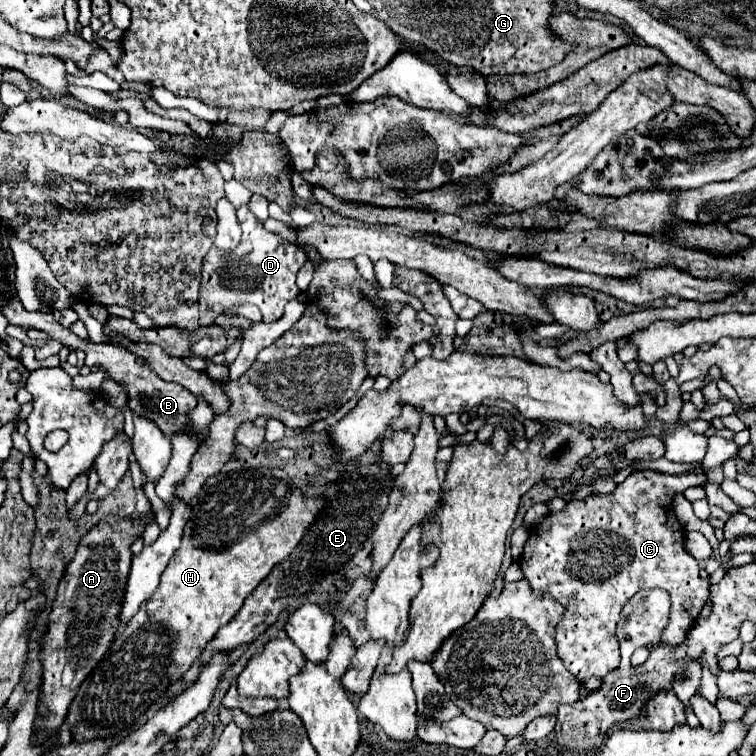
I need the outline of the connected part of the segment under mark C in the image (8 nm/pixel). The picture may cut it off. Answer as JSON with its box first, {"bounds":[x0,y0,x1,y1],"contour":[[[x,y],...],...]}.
{"bounds":[521,471,709,681],"contour":[[[633,471],[621,485],[617,485],[615,493],[573,499],[563,511],[549,513],[541,521],[541,527],[531,527],[525,551],[521,555],[521,569],[533,593],[551,595],[563,605],[565,613],[557,625],[557,653],[579,681],[589,677],[605,677],[619,667],[621,655],[615,625],[625,601],[629,601],[637,591],[659,587],[671,595],[671,615],[669,625],[665,625],[661,633],[661,645],[675,647],[677,643],[683,643],[689,627],[693,621],[697,621],[709,597],[709,583],[701,579],[697,559],[685,551],[685,529],[677,523],[665,499],[675,499],[677,493],[683,493],[691,485],[703,485],[705,481],[707,477],[703,473],[665,475],[657,471]]]}

